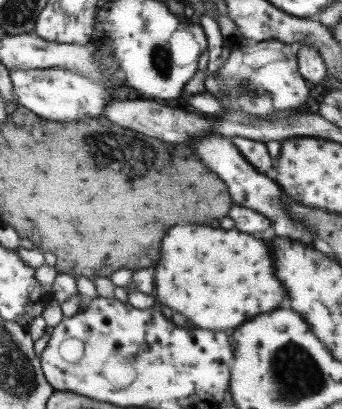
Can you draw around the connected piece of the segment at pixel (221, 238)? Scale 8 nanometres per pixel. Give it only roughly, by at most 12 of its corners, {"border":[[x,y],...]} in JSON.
{"border":[[202,225],[160,239],[154,297],[196,327],[276,309],[264,241]]}

